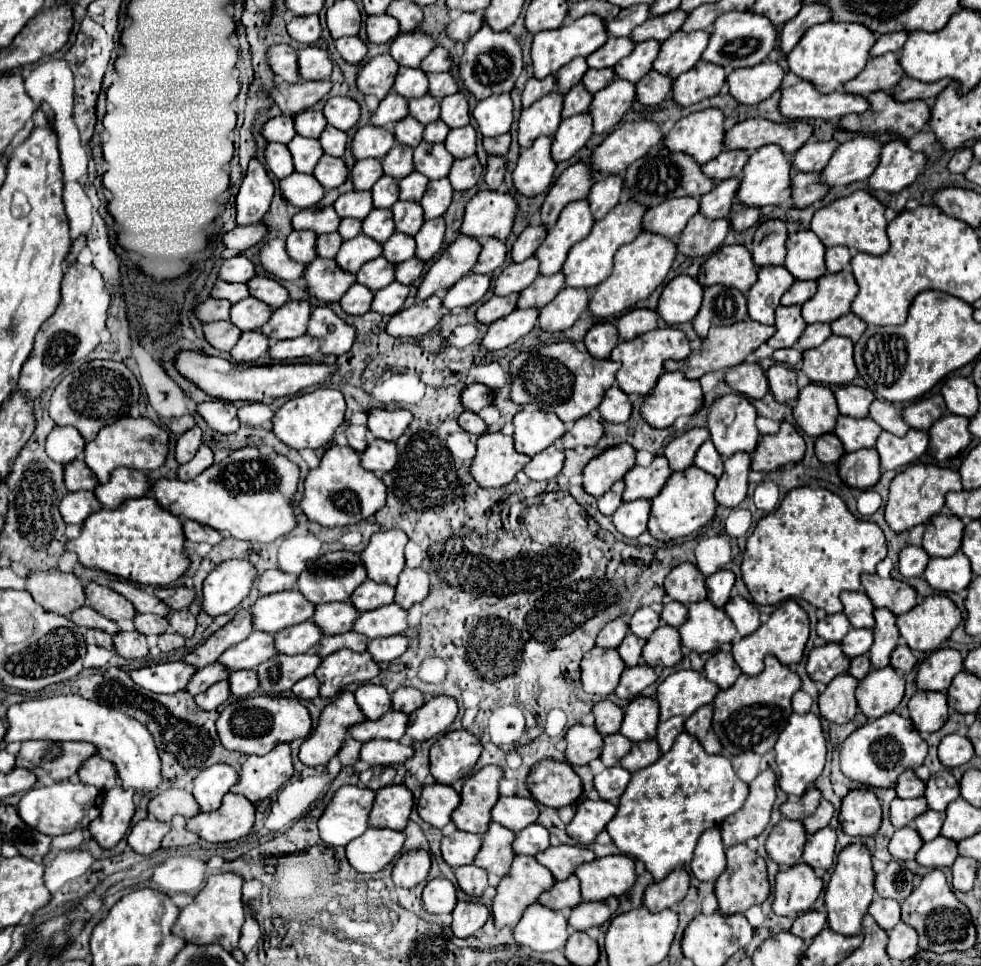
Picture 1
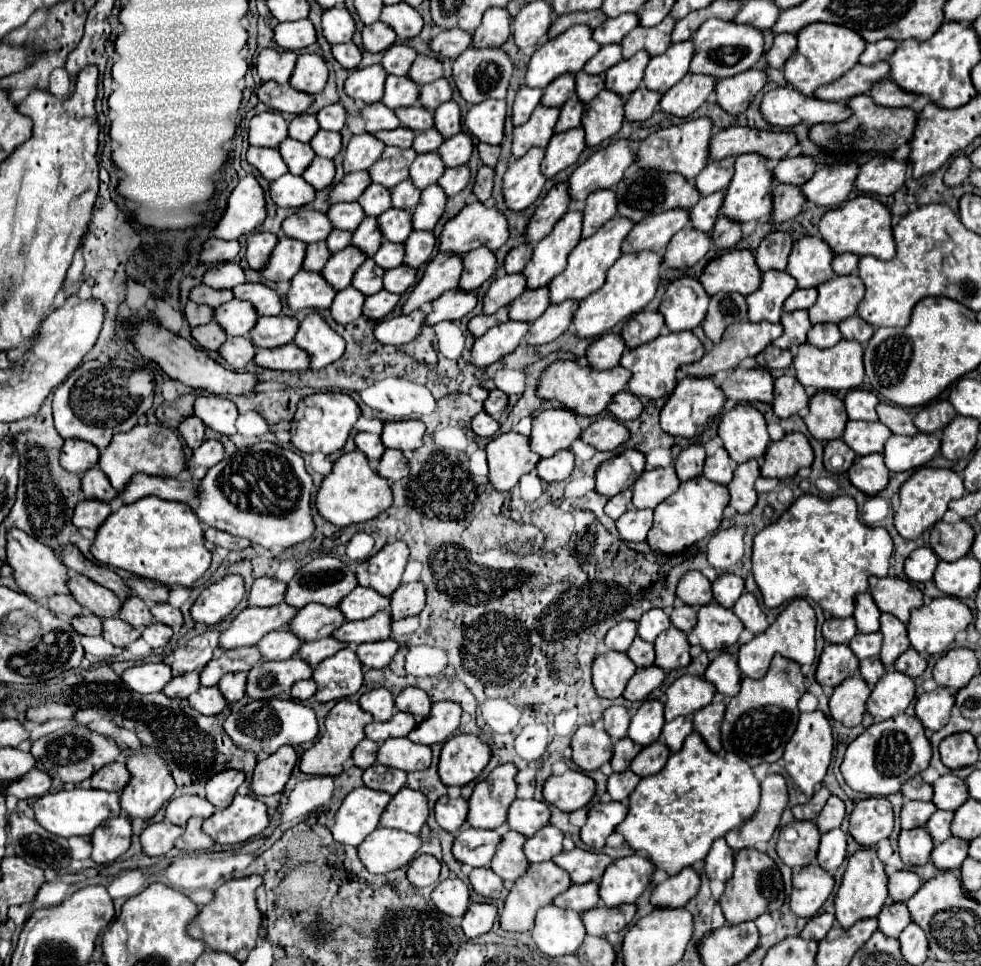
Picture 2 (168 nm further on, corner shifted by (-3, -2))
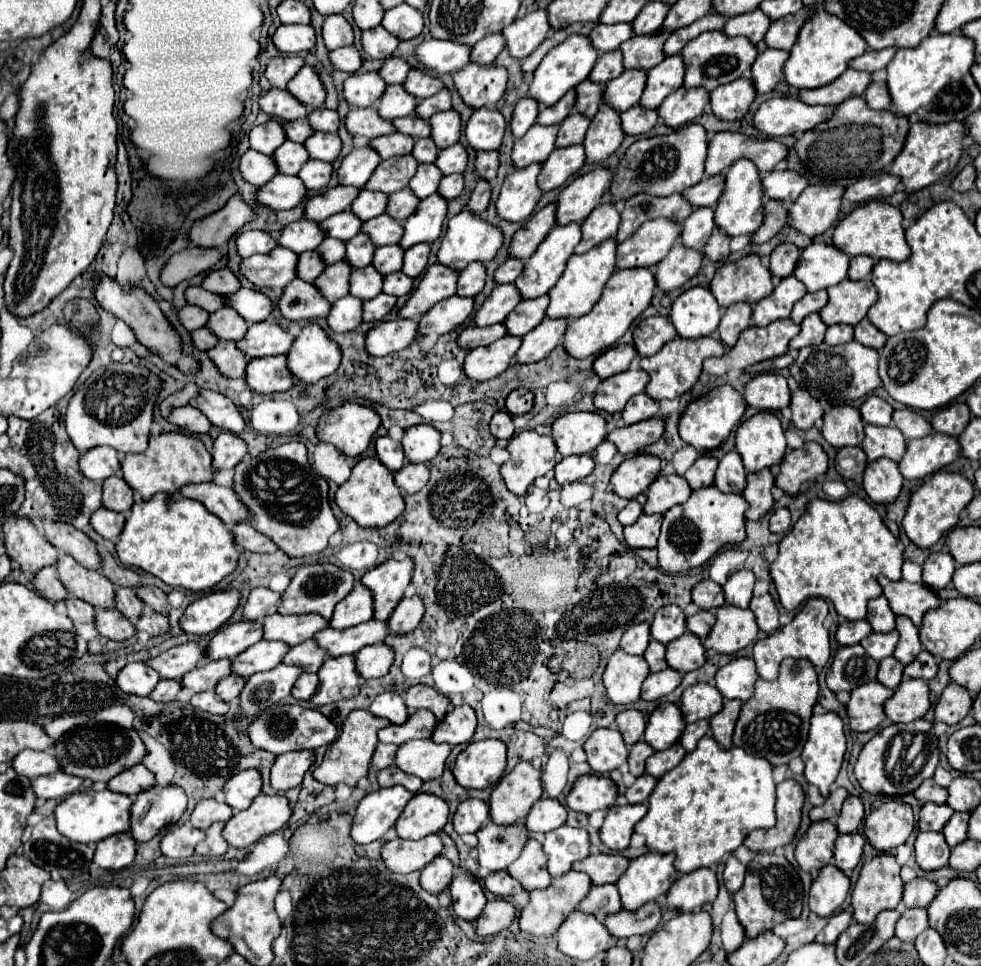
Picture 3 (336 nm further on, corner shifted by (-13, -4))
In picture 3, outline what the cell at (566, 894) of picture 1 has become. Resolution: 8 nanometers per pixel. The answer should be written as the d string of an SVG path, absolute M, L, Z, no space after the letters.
M603 884L603 886L593 886L587 898L579 904L581 912L593 914L597 918L603 918L609 914L621 910L621 898L617 892L615 884Z

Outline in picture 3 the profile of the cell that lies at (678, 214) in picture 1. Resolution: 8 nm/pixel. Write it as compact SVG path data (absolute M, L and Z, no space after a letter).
M659 218L641 224L641 228L629 240L617 246L617 270L655 268L659 260L667 256L679 234L681 228L673 220Z

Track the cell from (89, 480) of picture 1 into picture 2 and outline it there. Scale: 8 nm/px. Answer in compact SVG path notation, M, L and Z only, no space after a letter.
M91 468L83 474L81 490L83 490L85 498L103 500L103 502L111 502L117 496L117 492L111 488L105 474L101 474L101 470L97 470L97 468Z

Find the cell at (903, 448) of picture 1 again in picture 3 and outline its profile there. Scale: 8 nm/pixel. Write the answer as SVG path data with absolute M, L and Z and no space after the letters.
M933 432L925 438L907 442L907 452L899 462L899 470L907 480L921 480L955 462L959 456L961 448L955 436Z

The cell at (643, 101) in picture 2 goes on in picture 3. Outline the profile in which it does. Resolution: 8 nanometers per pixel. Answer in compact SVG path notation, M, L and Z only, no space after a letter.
M633 106L621 114L621 128L625 134L637 136L637 134L647 134L657 122L657 112L655 110L643 110L641 106Z

